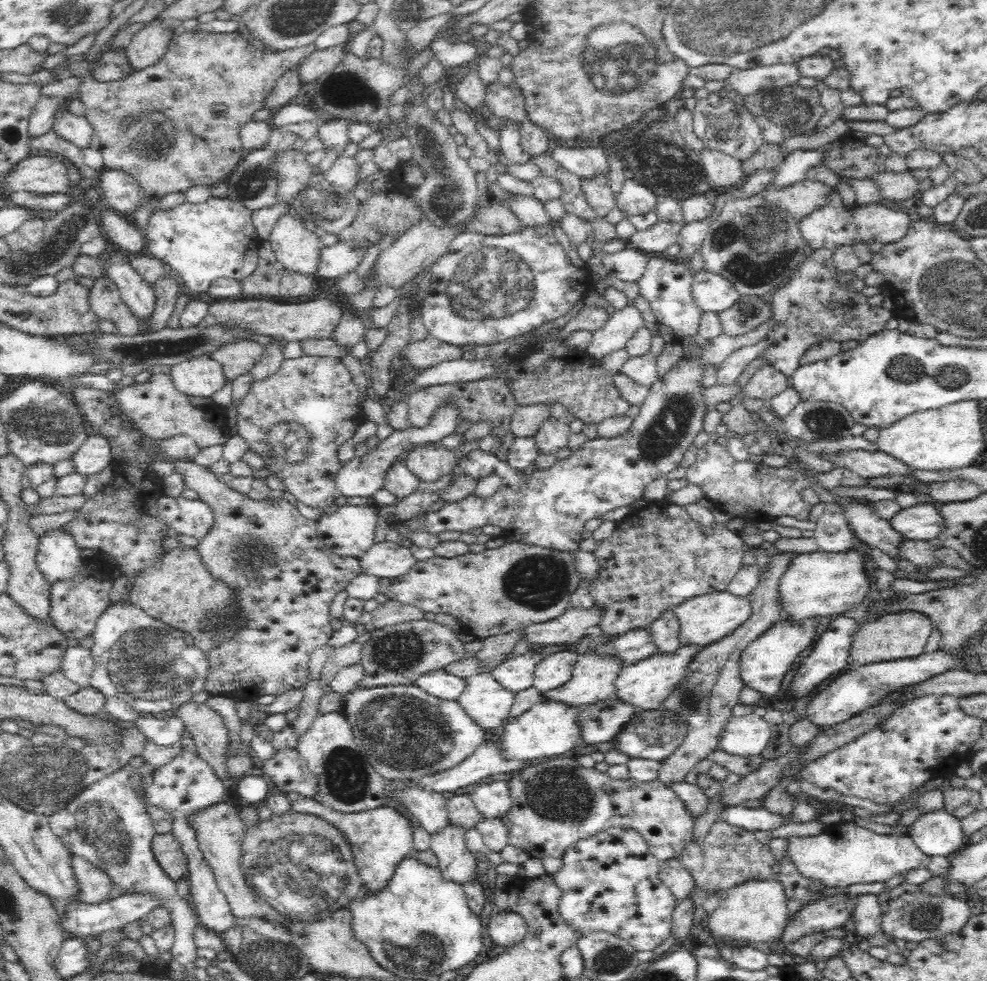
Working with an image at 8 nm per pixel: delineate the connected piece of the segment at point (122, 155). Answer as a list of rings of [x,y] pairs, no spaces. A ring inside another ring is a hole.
[[[195,29],[174,34],[167,49],[156,65],[112,82],[97,81],[87,69],[86,59],[80,54],[70,56],[67,62],[69,74],[79,78],[77,95],[86,106],[84,117],[92,131],[89,147],[100,150],[104,168],[127,172],[141,184],[139,206],[148,204],[150,198],[156,198],[157,205],[170,192],[184,193],[198,184],[212,187],[228,178],[246,154],[239,139],[242,125],[252,121],[254,114],[264,108],[264,102],[276,81],[317,50],[315,43],[312,43],[295,50],[274,53],[270,49],[260,51],[250,45],[240,31],[220,33]],[[218,103],[227,106],[223,115],[212,111],[212,106]]]

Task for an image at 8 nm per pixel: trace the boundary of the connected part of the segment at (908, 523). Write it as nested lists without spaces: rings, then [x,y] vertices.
[[[921,499],[916,505],[901,509],[890,518],[892,529],[908,540],[932,540],[946,529],[944,517],[938,512],[937,504]]]

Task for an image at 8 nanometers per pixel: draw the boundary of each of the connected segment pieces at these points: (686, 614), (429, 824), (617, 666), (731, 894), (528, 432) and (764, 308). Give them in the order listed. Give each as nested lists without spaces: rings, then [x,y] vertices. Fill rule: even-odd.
[[[709,592],[681,602],[674,608],[680,623],[680,644],[706,647],[717,640],[728,636],[744,624],[752,612],[748,597],[736,596],[730,592]]]
[[[406,788],[398,792],[398,801],[407,812],[414,815],[418,824],[434,834],[449,823],[447,799],[443,794],[437,794],[424,788]]]
[[[596,651],[578,654],[570,680],[566,681],[566,684],[554,688],[554,690],[542,693],[541,698],[576,708],[582,708],[588,704],[596,704],[596,702],[615,696],[614,680],[616,680],[616,676],[624,667],[624,663],[618,657],[602,655]]]
[[[750,880],[726,892],[720,906],[709,914],[709,929],[716,938],[732,938],[742,945],[754,942],[768,944],[782,936],[789,919],[786,901],[782,883],[776,880]]]
[[[545,404],[517,407],[510,420],[510,431],[518,438],[534,437],[548,417],[549,406]]]
[[[743,296],[724,312],[717,314],[723,333],[728,336],[740,336],[758,329],[772,319],[771,305],[756,296]]]

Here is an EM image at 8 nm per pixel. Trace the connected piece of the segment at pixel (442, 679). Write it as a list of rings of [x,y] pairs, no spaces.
[[[444,669],[427,672],[419,676],[413,684],[430,696],[451,701],[456,701],[466,688],[465,679],[454,676]]]

